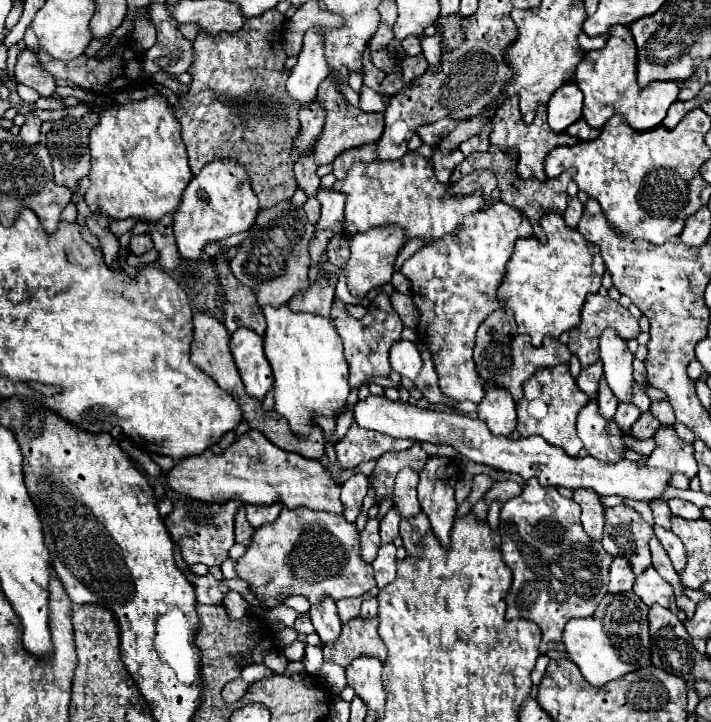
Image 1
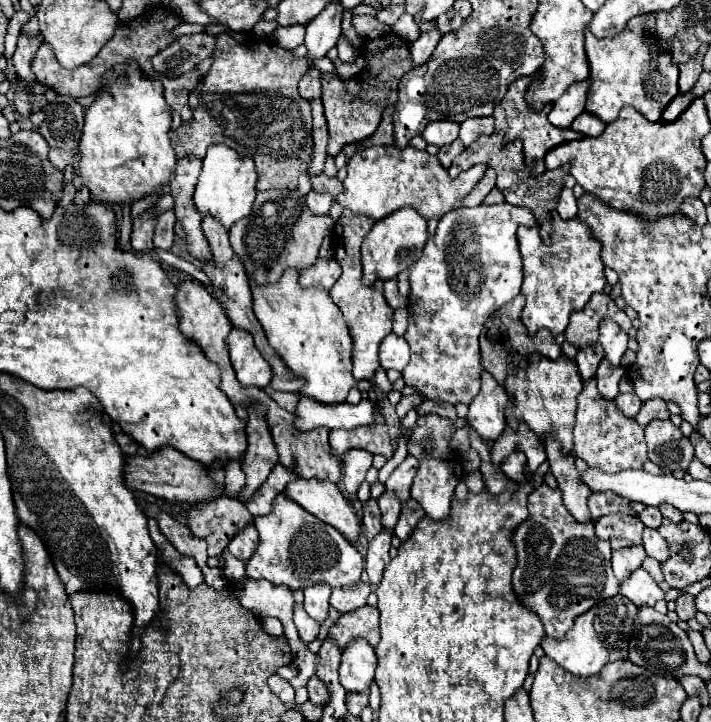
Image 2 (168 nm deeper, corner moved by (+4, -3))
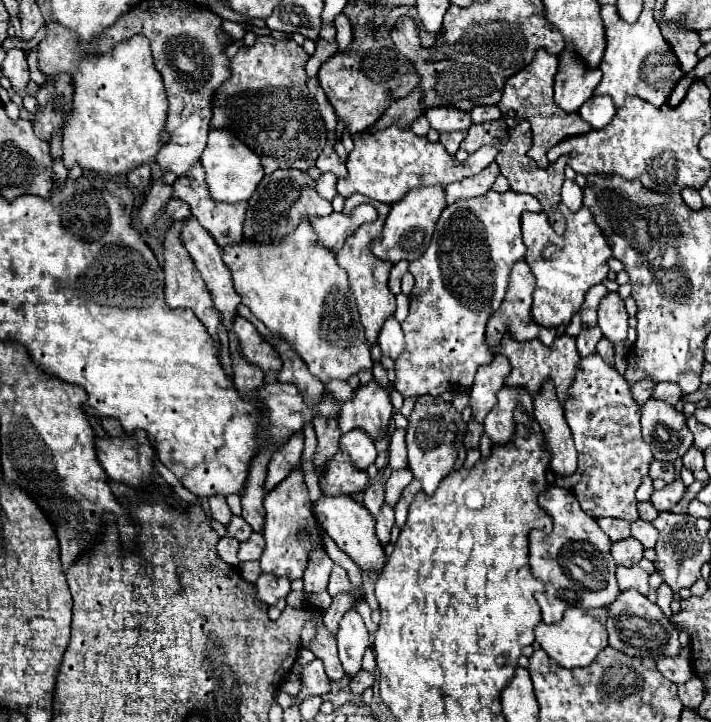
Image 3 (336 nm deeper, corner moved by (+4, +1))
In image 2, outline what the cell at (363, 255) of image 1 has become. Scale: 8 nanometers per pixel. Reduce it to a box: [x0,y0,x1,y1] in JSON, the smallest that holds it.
[362,208,428,284]

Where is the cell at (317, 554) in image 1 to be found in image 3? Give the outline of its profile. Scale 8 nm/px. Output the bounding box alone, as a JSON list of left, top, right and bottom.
[258,468,324,580]

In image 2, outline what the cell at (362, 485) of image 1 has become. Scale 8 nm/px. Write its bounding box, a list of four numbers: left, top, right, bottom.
[344,448,372,494]

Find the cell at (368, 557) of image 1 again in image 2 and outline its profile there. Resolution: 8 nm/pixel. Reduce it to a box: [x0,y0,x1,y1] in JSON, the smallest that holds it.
[362,498,382,540]

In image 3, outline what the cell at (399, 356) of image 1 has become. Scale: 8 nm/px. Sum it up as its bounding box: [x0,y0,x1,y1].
[378,316,404,360]

